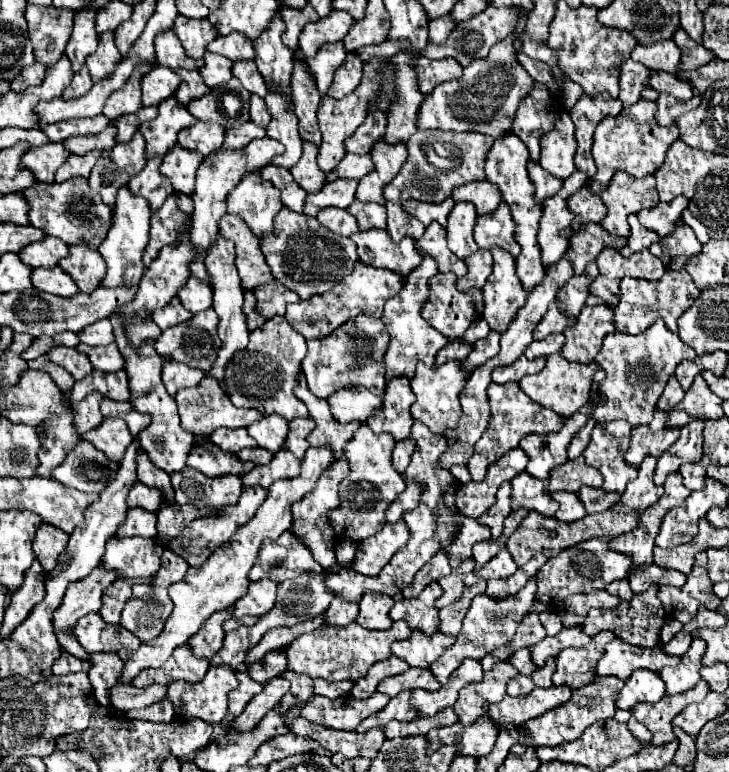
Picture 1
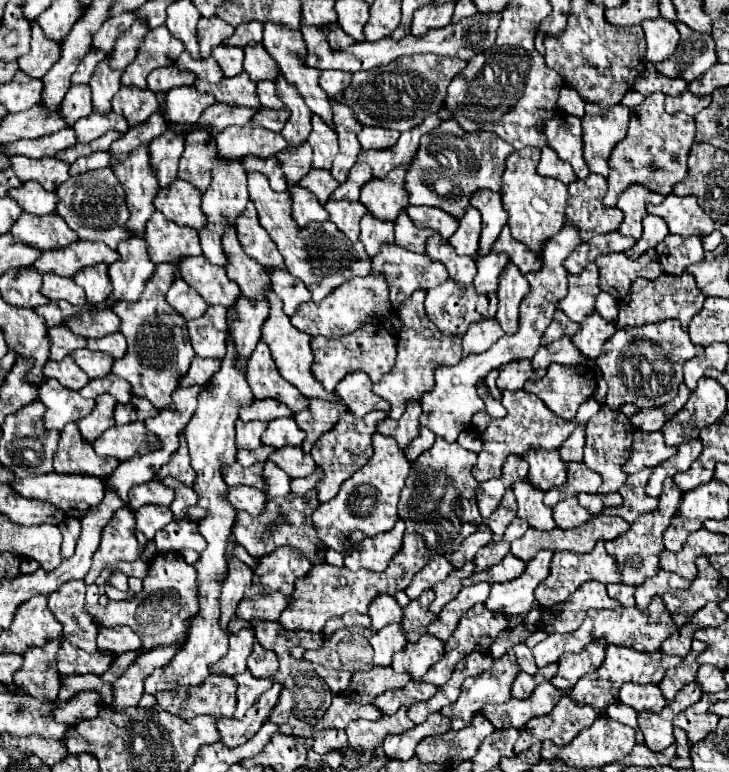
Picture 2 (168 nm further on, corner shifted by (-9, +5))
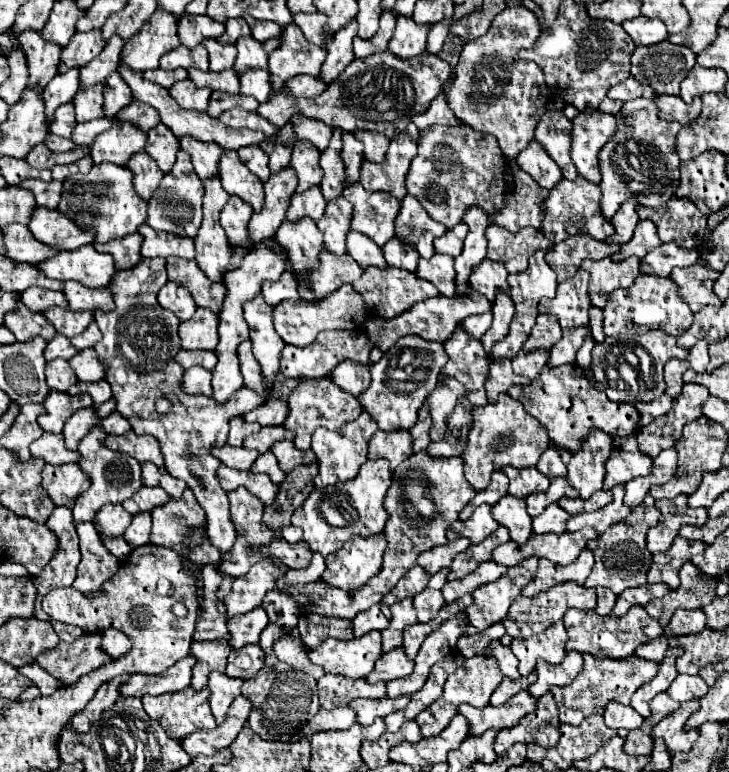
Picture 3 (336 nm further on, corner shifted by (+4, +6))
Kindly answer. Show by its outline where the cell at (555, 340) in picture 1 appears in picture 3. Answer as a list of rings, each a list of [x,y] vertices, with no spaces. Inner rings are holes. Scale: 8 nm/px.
[[[534,350],[534,352],[520,352],[518,356],[512,358],[512,370],[514,374],[522,374],[530,380],[538,378],[542,368],[546,366],[550,358],[548,350]]]

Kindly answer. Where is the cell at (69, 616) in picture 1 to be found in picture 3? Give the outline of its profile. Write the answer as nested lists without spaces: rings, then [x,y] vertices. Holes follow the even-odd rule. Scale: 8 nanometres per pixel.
[[[106,504],[96,514],[98,524],[106,536],[120,536],[130,526],[132,516],[122,508],[122,504]]]

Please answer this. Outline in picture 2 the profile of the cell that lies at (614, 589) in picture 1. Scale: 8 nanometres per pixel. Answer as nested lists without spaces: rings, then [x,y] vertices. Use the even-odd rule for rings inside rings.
[[[611,583],[611,585],[607,585],[607,593],[625,607],[635,605],[635,599],[633,599],[635,587],[627,587],[625,583]]]

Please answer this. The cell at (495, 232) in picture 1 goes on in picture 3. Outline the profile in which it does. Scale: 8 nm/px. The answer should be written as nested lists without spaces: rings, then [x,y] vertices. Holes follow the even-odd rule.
[[[490,224],[486,230],[486,238],[488,238],[488,260],[502,262],[510,274],[518,274],[526,270],[528,258],[536,250],[552,248],[552,242],[544,238],[544,234],[536,228],[522,228],[520,234],[514,234],[502,230],[500,226]]]

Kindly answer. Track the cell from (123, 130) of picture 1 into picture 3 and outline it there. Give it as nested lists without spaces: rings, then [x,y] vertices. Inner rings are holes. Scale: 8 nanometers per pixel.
[[[118,72],[110,74],[110,78],[104,82],[104,114],[108,118],[116,116],[126,104],[130,104],[130,100],[130,86],[126,86]]]

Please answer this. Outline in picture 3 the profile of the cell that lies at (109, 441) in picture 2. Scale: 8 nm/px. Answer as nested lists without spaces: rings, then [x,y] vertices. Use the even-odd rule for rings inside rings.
[[[128,432],[124,436],[108,436],[104,444],[112,450],[134,456],[138,462],[152,462],[156,466],[164,466],[164,458],[154,436],[136,436],[134,432]]]

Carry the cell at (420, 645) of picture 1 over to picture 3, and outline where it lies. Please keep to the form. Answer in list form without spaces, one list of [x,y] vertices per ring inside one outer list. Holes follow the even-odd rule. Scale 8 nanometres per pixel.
[[[398,648],[398,650],[390,650],[388,654],[382,654],[374,666],[374,670],[366,676],[368,682],[390,682],[390,680],[396,680],[396,678],[402,678],[402,676],[408,676],[414,668],[414,662],[406,658],[404,650]]]

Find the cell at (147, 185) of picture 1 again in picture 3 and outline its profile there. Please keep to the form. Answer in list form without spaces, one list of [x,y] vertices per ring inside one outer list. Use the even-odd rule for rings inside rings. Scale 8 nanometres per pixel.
[[[158,124],[154,130],[148,132],[148,142],[146,142],[146,154],[156,160],[162,172],[168,172],[174,162],[176,162],[176,152],[180,150],[178,138],[166,130],[166,126]]]

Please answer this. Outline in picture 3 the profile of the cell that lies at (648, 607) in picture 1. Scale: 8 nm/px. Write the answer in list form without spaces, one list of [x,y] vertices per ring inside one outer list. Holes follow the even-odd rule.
[[[634,606],[630,608],[624,616],[614,618],[614,616],[598,616],[594,614],[594,610],[568,610],[564,614],[564,628],[568,632],[568,642],[566,642],[566,650],[576,650],[580,654],[592,654],[594,658],[626,658],[630,654],[634,654],[634,650],[640,644],[646,644],[658,636],[664,634],[662,626],[658,622],[654,622],[654,618],[650,618],[646,614],[646,610],[642,606]]]

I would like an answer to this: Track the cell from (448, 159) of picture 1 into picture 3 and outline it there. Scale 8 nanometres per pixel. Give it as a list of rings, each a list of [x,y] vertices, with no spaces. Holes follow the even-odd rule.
[[[434,126],[420,132],[418,156],[412,160],[406,188],[416,196],[426,212],[448,226],[462,222],[464,212],[470,206],[482,208],[488,216],[502,210],[506,180],[504,180],[506,156],[502,154],[492,134],[482,134],[470,126]]]

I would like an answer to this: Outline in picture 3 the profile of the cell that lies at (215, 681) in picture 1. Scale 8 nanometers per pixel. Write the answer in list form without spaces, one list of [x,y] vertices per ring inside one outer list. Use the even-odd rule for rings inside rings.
[[[188,686],[186,690],[180,690],[180,692],[174,692],[174,694],[144,696],[142,698],[142,704],[144,704],[146,714],[150,718],[154,718],[156,722],[160,722],[160,726],[166,730],[168,738],[182,740],[184,736],[188,736],[192,732],[198,732],[198,730],[214,730],[216,728],[214,716],[212,716],[210,706],[208,706],[208,696],[210,696],[210,690],[208,688],[196,692],[196,690],[192,690]]]

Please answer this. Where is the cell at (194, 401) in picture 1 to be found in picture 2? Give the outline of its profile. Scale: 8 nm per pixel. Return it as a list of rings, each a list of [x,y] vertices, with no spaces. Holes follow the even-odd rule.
[[[275,399],[253,401],[251,405],[245,405],[239,409],[241,421],[273,421],[277,417],[291,417],[291,411]]]

